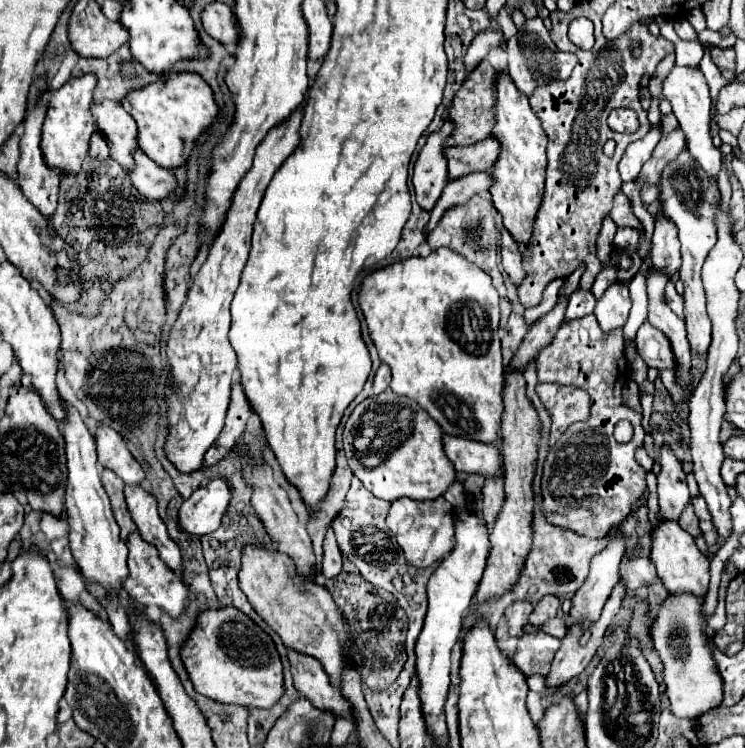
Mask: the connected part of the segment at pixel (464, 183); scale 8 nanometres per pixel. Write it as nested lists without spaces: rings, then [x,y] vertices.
[[[472,173],[468,177],[460,177],[456,181],[450,181],[444,187],[442,197],[438,199],[438,205],[430,213],[430,221],[426,225],[426,231],[434,229],[434,225],[440,221],[440,217],[444,215],[446,209],[450,209],[452,205],[462,205],[464,201],[468,201],[472,195],[476,195],[480,191],[488,191],[490,183],[492,183],[490,173]]]

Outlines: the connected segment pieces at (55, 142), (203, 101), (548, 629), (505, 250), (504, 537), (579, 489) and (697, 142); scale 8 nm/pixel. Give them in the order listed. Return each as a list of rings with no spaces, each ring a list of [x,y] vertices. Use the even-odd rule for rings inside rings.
[[[82,75],[82,77],[70,79],[62,89],[50,95],[46,121],[42,129],[42,141],[40,141],[44,163],[50,169],[58,169],[64,175],[76,175],[80,171],[82,161],[88,155],[90,137],[96,131],[96,123],[90,113],[94,87],[96,87],[96,77]]]
[[[192,71],[172,73],[168,79],[132,89],[126,95],[130,115],[138,123],[138,147],[160,167],[176,169],[192,149],[194,139],[212,123],[218,113],[210,85]]]
[[[556,617],[553,619],[549,619],[539,626],[534,626],[531,623],[527,623],[524,628],[527,633],[532,631],[533,629],[540,629],[543,632],[560,639],[564,636],[564,628],[566,628],[566,626],[561,618]]]
[[[502,229],[500,231],[500,257],[502,257],[502,267],[506,269],[510,281],[518,287],[520,281],[524,279],[524,269],[522,269],[522,251],[512,239],[512,235]]]
[[[508,369],[506,373],[506,385],[504,385],[504,413],[502,413],[502,457],[504,457],[504,505],[498,511],[498,519],[494,523],[492,535],[490,535],[490,555],[486,563],[486,571],[482,575],[482,581],[476,591],[476,601],[484,603],[488,599],[500,597],[504,591],[508,591],[516,577],[520,575],[524,557],[528,555],[528,549],[532,545],[532,479],[536,469],[536,447],[540,439],[540,421],[538,413],[532,407],[532,403],[526,397],[526,381],[522,373],[512,373]]]
[[[594,315],[582,317],[580,321],[566,323],[560,327],[556,339],[540,357],[536,359],[536,369],[538,369],[538,381],[550,381],[550,383],[560,383],[560,385],[574,385],[580,389],[586,389],[590,399],[592,399],[592,409],[590,417],[584,423],[574,423],[566,429],[566,433],[556,441],[554,447],[550,447],[548,457],[544,461],[544,475],[542,475],[542,513],[548,523],[556,527],[570,529],[578,535],[586,535],[592,539],[604,539],[610,535],[612,529],[620,527],[622,521],[628,517],[632,503],[642,495],[646,489],[646,471],[644,467],[636,461],[636,449],[644,441],[644,429],[640,425],[642,415],[630,407],[624,405],[622,395],[616,395],[616,383],[620,377],[626,373],[626,357],[624,357],[624,339],[622,331],[616,329],[616,333],[604,333],[596,321]],[[620,419],[628,419],[634,427],[634,437],[630,443],[620,445],[612,437],[614,425]]]
[[[680,65],[672,67],[672,71],[666,75],[666,79],[662,83],[660,97],[652,97],[652,101],[650,101],[648,119],[650,119],[652,127],[656,127],[656,121],[658,121],[660,101],[668,101],[672,105],[672,111],[684,129],[684,135],[688,141],[688,151],[692,153],[692,157],[696,157],[696,161],[700,161],[702,169],[708,171],[716,179],[718,171],[720,171],[720,149],[716,149],[712,145],[712,137],[710,137],[708,121],[710,121],[712,99],[710,99],[710,89],[708,89],[708,83],[704,79],[704,73],[700,69],[694,69],[694,67],[680,67]]]

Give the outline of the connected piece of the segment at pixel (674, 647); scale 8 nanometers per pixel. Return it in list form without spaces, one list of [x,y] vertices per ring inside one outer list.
[[[694,593],[668,595],[650,625],[652,643],[664,667],[664,693],[670,699],[672,715],[678,719],[698,719],[700,715],[716,709],[724,699],[724,679],[712,655],[712,633],[706,625],[702,607],[704,597]]]

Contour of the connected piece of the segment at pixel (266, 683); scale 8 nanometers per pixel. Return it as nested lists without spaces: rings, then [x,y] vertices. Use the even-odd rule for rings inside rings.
[[[236,607],[202,611],[180,657],[194,689],[218,703],[270,709],[284,693],[282,663],[270,635]]]

